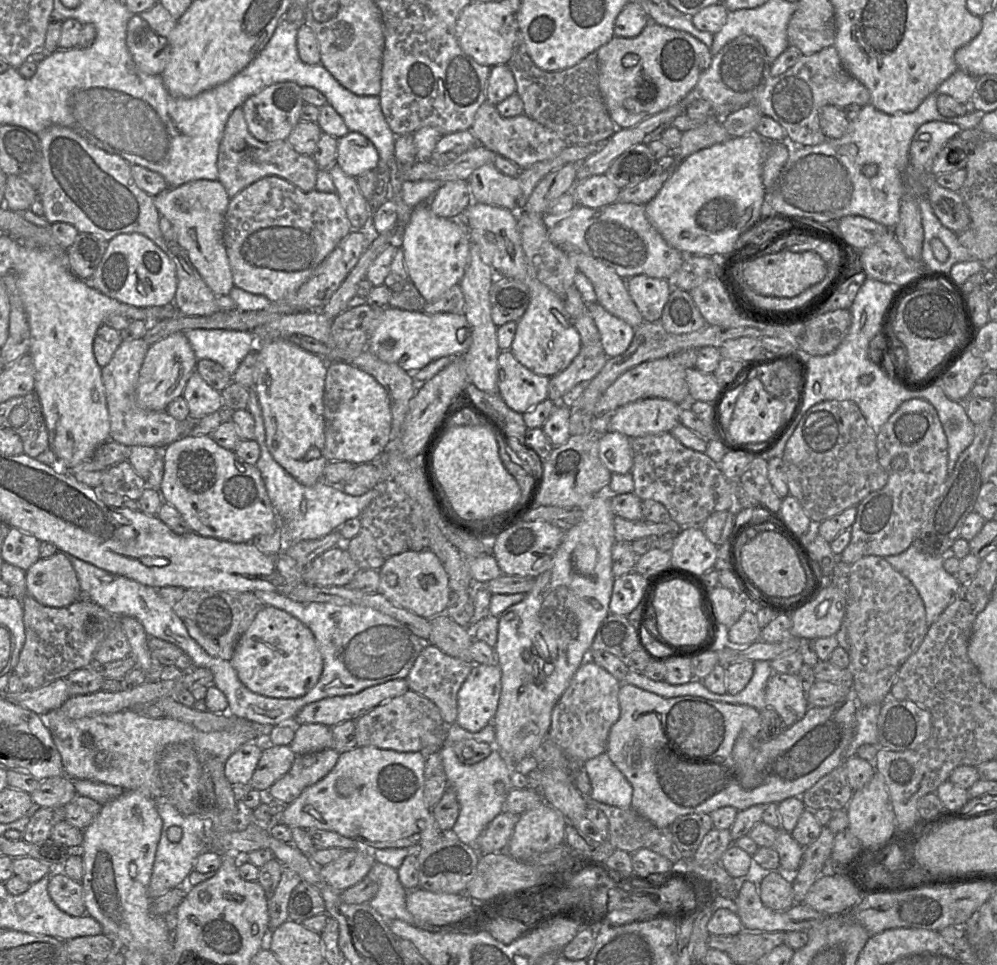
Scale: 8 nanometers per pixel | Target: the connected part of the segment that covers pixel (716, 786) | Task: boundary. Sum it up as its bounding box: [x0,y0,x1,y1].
[606,683,858,828]

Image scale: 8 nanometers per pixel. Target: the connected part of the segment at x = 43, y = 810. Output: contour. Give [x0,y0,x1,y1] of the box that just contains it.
[22,806,65,843]

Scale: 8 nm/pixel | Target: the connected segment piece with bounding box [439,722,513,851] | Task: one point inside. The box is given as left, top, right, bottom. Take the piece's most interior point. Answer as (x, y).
(481, 789)

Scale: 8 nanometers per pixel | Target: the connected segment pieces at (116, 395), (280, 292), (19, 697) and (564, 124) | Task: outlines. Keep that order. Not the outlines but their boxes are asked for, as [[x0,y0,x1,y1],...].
[[101,338,188,449],[224,177,352,302],[3,678,70,717],[506,27,616,145]]

